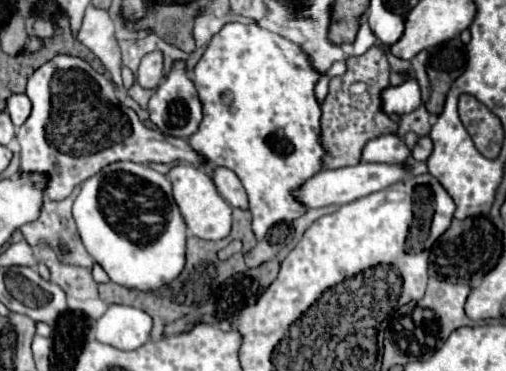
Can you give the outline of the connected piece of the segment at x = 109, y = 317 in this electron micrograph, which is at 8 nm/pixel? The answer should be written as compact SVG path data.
M109 305L97 321L97 339L121 351L133 351L149 341L151 319L145 311L127 305Z

